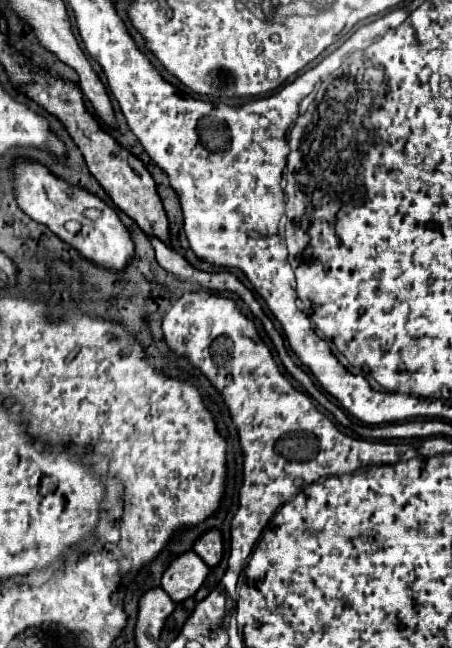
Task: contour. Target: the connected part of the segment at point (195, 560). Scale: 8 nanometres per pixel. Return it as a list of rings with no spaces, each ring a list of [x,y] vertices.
[[[194,551],[182,553],[166,567],[162,575],[162,589],[172,597],[172,601],[184,601],[198,591],[208,571],[208,565]]]

